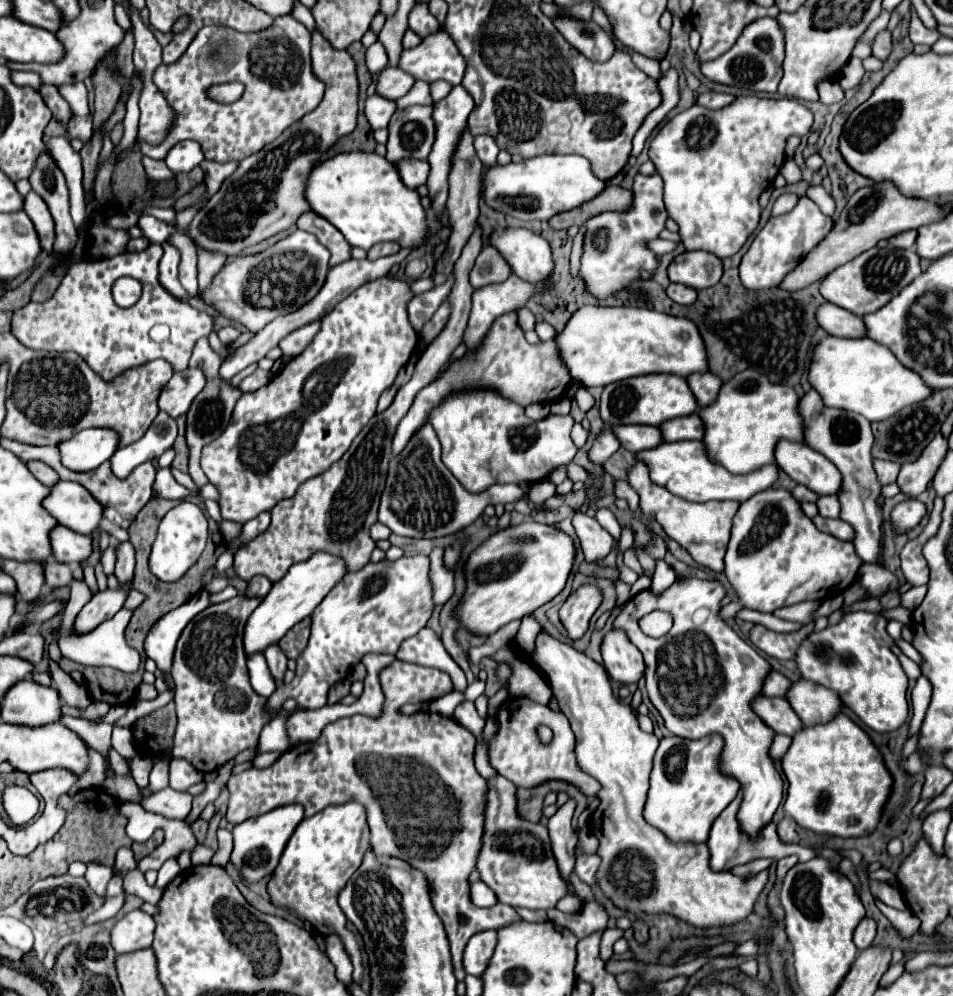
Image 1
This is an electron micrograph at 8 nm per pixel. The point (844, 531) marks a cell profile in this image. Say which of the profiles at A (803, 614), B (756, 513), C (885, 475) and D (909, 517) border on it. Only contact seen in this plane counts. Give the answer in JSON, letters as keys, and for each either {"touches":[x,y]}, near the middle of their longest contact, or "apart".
{"A":"apart","B":{"touches":[828,533]},"C":"apart","D":"apart"}

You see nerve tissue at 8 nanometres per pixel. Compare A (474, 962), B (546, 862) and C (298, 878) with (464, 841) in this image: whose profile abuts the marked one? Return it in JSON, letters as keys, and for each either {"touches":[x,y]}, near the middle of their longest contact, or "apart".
{"A":{"touches":[466,944]},"B":{"touches":[485,785]},"C":{"touches":[345,803]}}

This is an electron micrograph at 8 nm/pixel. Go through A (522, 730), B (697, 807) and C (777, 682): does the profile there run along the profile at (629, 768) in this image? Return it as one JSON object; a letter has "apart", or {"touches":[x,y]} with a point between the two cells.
{"A":{"touches":[576,756]},"B":{"touches":[645,803]},"C":"apart"}

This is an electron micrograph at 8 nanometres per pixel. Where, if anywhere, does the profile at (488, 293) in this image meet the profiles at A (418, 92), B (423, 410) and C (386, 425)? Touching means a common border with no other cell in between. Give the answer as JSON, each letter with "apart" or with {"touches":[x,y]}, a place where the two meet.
{"A":"apart","B":{"touches":[489,329]},"C":{"touches":[469,314]}}

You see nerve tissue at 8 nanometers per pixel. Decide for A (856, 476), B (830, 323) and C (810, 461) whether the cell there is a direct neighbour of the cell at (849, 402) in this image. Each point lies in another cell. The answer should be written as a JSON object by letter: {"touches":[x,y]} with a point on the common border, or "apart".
{"A":{"touches":[839,407]},"B":{"touches":[847,337]},"C":"apart"}

